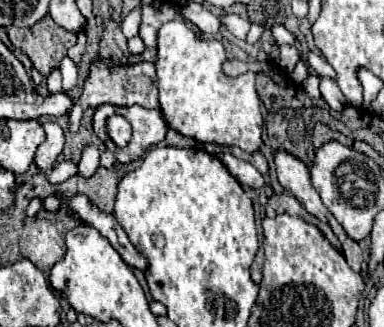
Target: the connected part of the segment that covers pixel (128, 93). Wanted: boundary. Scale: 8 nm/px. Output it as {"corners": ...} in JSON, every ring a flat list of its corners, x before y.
{"corners":[[102,60,94,62,90,66,90,74,86,78,84,92,78,98,78,102,74,104,74,108,70,110,68,130,70,132,78,132,78,124,82,120,82,112,88,106,100,106,100,104,114,104,114,106,140,104,144,108,160,110,160,104,158,104,158,86,156,86,156,68,154,68,154,64,140,62,140,64,132,64,132,66,112,66,112,64,106,64]]}

